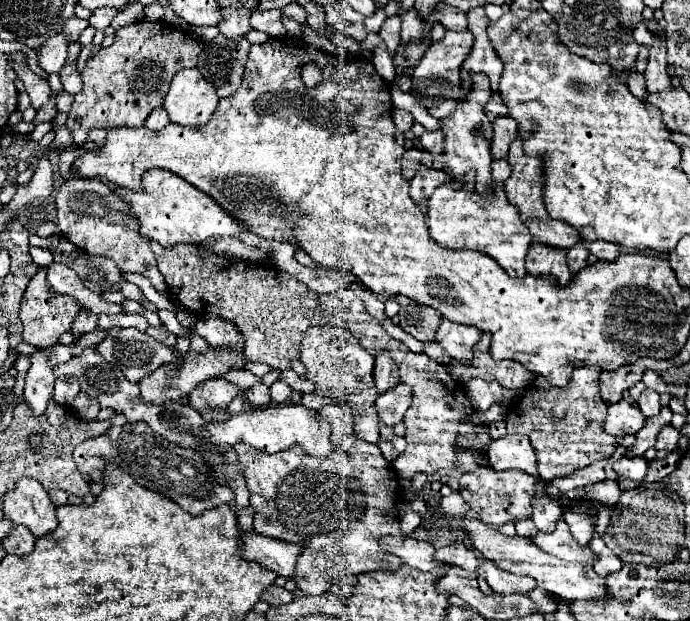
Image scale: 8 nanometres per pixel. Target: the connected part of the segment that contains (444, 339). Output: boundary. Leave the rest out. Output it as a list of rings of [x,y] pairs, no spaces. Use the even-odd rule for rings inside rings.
[[[442,318],[440,328],[436,332],[436,342],[444,348],[444,352],[458,360],[458,362],[470,362],[472,360],[472,346],[480,340],[482,330],[468,324],[456,324],[446,318]]]

